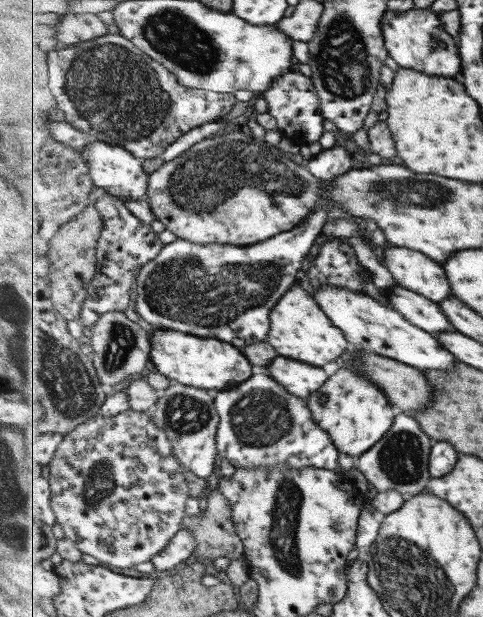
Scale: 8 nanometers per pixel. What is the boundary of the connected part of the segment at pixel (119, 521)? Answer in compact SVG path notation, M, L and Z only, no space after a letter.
M129 408L120 415L104 417L100 414L81 423L81 425L76 426L72 431L65 434L58 451L56 451L52 461L46 468L46 475L51 485L52 509L54 509L54 514L56 514L56 518L58 519L58 531L60 535L70 538L76 543L80 551L92 555L100 561L101 565L107 567L128 569L128 567L152 561L156 554L159 554L160 551L168 547L170 540L181 530L181 525L187 516L186 502L191 495L188 481L186 481L182 468L183 466L178 461L177 456L174 455L173 443L168 439L166 432L161 427L158 427L155 419L144 411L134 411L132 408Z

